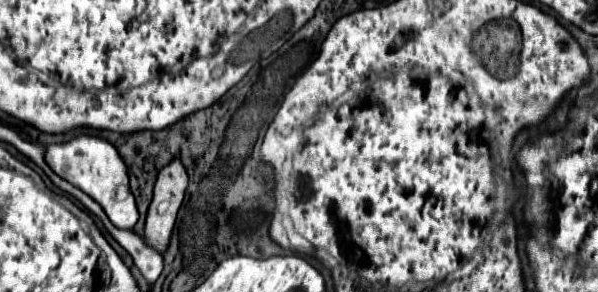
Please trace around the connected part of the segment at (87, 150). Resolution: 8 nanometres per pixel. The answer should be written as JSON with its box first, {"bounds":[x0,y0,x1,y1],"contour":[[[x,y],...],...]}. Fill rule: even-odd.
{"bounds":[45,134,139,228],"contour":[[[81,134],[71,142],[65,144],[53,144],[47,146],[47,156],[45,156],[47,164],[51,166],[51,170],[65,178],[69,184],[77,186],[79,190],[83,190],[85,194],[89,194],[95,202],[101,202],[101,208],[105,210],[105,214],[109,216],[109,220],[117,226],[117,228],[133,228],[139,220],[139,212],[137,212],[137,204],[135,198],[127,198],[125,204],[117,204],[115,202],[115,186],[119,184],[129,184],[129,176],[127,176],[127,166],[121,160],[119,152],[107,142],[101,140],[97,136],[87,136]]]}

